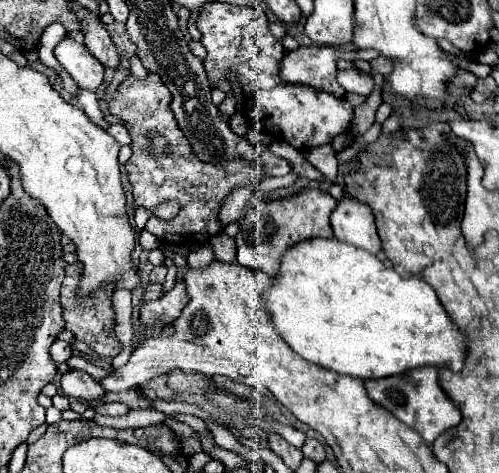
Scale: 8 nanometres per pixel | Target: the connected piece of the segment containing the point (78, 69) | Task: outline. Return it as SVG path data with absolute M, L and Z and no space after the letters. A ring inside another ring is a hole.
M65 36L53 50L59 64L71 74L71 78L85 90L95 90L103 82L103 66L91 56L85 44L77 44L69 36Z

